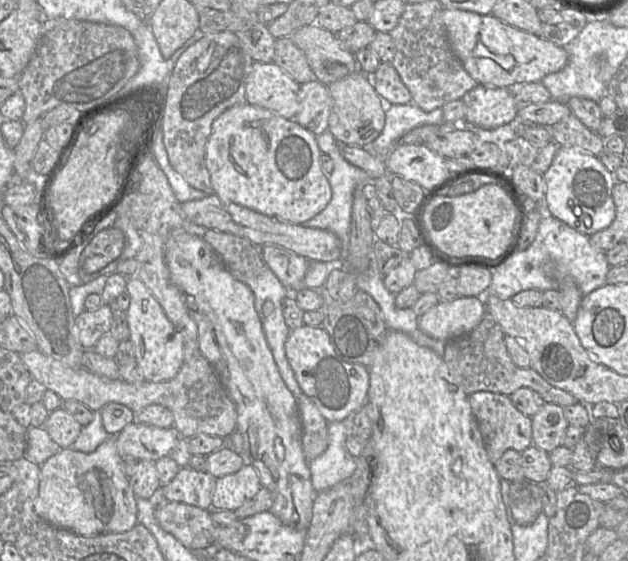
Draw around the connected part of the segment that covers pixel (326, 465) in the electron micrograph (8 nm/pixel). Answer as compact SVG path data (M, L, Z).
M354 414L340 422L328 424L327 449L309 462L312 487L316 493L347 481L356 469L356 458L346 448L346 438L352 434Z

